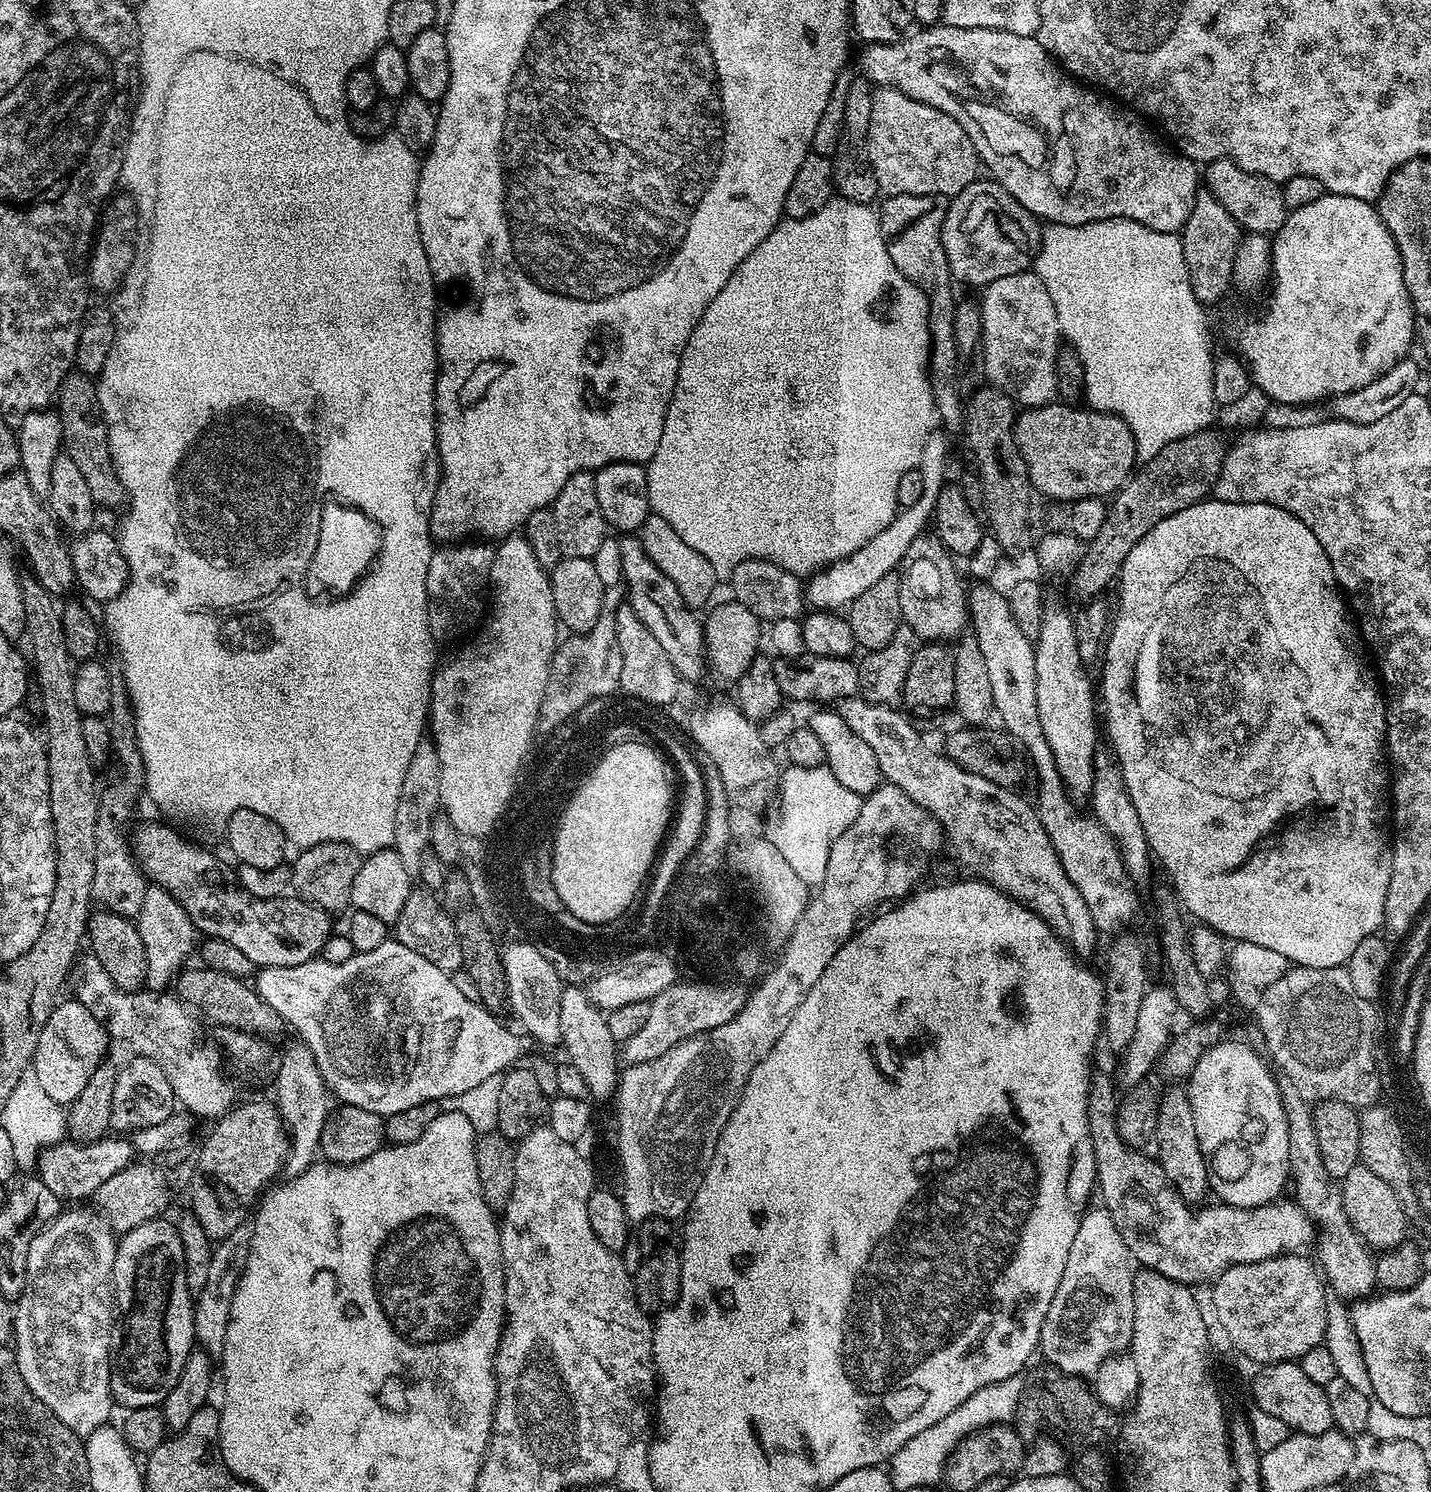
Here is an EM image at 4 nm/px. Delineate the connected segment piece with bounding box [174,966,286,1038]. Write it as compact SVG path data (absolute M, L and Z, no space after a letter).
M207 966L192 967L185 967L174 981L175 995L189 1009L195 1010L201 1017L204 1015L206 1019L221 1024L219 1027L224 1030L250 1032L261 1038L273 1038L280 1031L285 1031L286 1025L280 1016L256 993L255 987L248 985L247 988L244 985L247 983L241 977L222 974Z

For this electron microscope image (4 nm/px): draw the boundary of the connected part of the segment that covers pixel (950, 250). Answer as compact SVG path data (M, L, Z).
M978 178L966 190L948 200L942 222L941 242L945 248L951 279L964 284L983 286L1033 267L1040 251L1042 224L1001 184L991 178Z

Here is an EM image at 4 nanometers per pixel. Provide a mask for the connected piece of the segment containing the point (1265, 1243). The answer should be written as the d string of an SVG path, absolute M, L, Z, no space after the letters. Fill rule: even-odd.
M1100 1104L1100 1112L1096 1112L1096 1116L1091 1116L1088 1121L1094 1142L1098 1192L1099 1195L1100 1192L1102 1194L1101 1203L1114 1218L1131 1259L1137 1265L1160 1273L1179 1284L1202 1286L1215 1280L1232 1266L1248 1265L1250 1262L1269 1260L1283 1254L1294 1254L1303 1251L1311 1241L1315 1241L1314 1223L1301 1210L1299 1204L1292 1200L1252 1208L1230 1207L1222 1202L1193 1210L1177 1195L1158 1160L1147 1160L1143 1151L1126 1146L1126 1142L1122 1142L1112 1104Z

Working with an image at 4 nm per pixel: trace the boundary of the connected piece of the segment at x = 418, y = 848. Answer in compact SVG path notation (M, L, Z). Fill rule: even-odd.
M430 738L420 740L415 747L406 774L403 776L403 788L403 795L395 812L393 848L403 858L405 864L416 866L429 847L431 816L437 813L440 806L440 767L436 744Z

